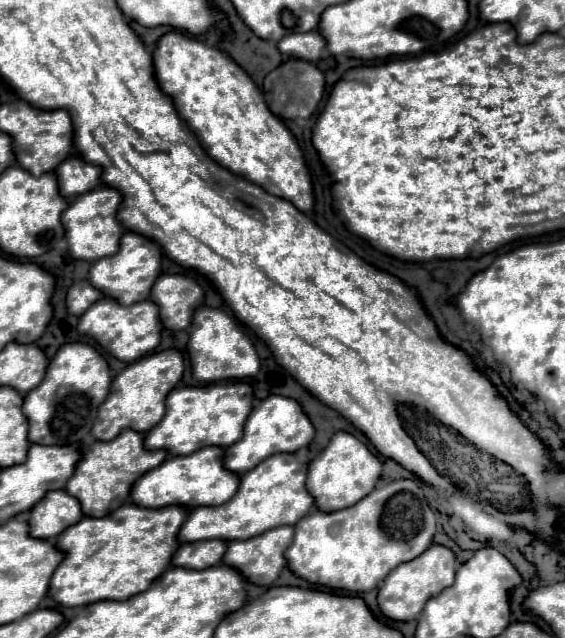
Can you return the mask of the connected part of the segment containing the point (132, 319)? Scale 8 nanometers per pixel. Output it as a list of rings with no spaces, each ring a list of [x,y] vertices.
[[[101,298],[95,302],[79,320],[79,332],[95,338],[101,348],[123,362],[135,362],[145,354],[153,352],[161,342],[161,320],[159,310],[153,300],[143,300],[131,306],[123,306],[113,298]]]

